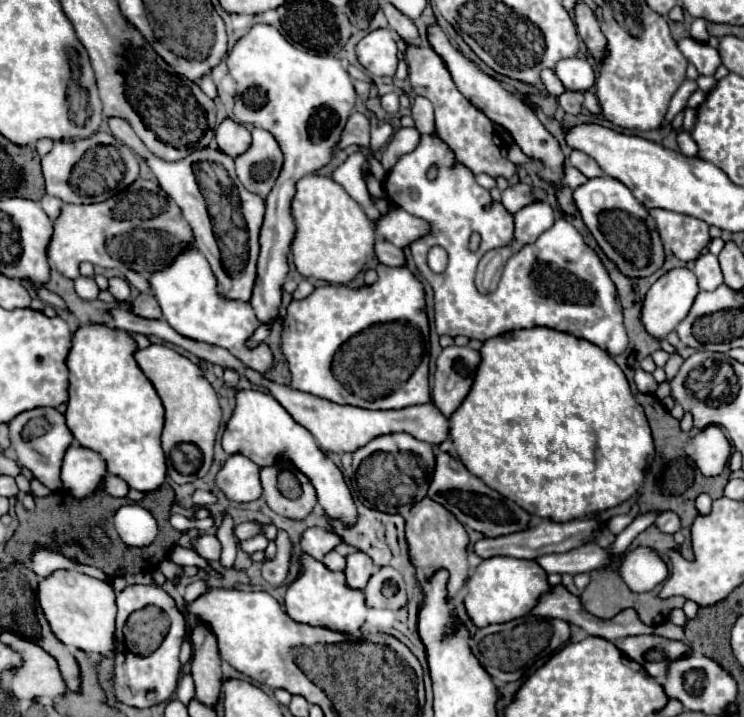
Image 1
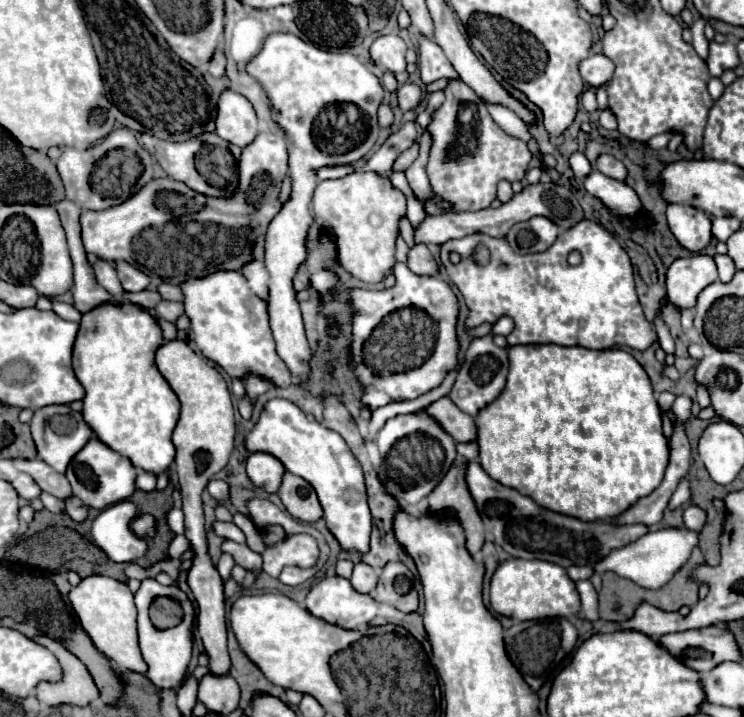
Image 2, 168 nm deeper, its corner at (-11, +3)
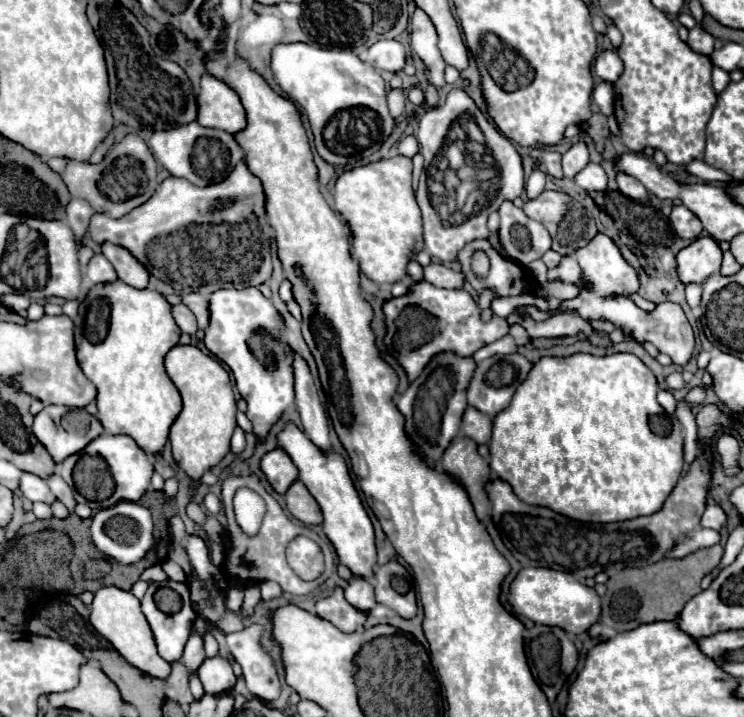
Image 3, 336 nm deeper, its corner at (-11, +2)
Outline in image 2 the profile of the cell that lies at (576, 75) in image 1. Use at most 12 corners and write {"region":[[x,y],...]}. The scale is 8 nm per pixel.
{"region":[[604,54],[580,62],[582,80],[594,88],[614,74],[614,64]]}

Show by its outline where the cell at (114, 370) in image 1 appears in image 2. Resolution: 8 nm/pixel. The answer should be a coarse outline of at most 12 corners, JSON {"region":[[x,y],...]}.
{"region":[[142,306],[82,316],[72,354],[84,422],[156,476],[180,402]]}

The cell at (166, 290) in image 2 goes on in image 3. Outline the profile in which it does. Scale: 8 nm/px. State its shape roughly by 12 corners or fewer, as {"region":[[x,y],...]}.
{"region":[[200,293],[182,295],[184,305],[198,319],[198,327],[208,327],[208,297]]}

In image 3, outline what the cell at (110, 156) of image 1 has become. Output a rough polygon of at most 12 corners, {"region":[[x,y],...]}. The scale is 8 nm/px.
{"region":[[138,135],[98,165],[68,161],[72,197],[120,219],[152,197],[158,167]]}

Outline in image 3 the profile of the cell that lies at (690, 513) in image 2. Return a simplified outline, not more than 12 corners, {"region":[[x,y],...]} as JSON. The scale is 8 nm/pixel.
{"region":[[708,503],[700,525],[722,529],[726,521],[724,509]]}

